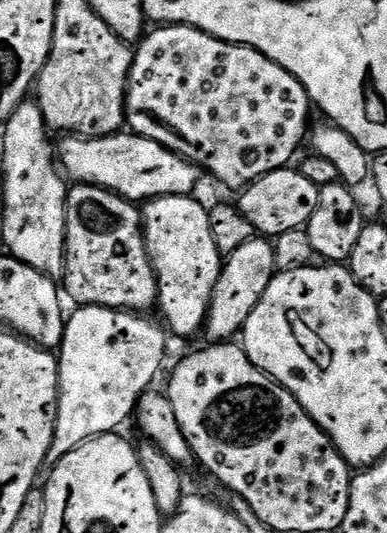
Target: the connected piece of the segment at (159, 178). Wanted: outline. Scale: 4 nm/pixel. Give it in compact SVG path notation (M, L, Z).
M121 130L115 136L85 138L69 135L61 140L64 141L58 144L58 164L69 181L97 184L133 202L147 202L160 196L191 195L202 177L197 165L189 163L166 146L128 130Z

